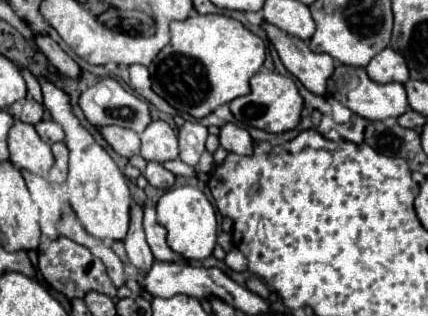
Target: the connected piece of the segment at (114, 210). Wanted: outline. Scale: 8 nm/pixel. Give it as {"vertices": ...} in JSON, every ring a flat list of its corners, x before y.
{"vertices":[[38,77,38,83,42,87,42,105,50,111,52,119,62,125,66,133,66,147,70,151,70,161,68,161,68,179,66,179,66,191,70,205,80,219,82,227,98,237,110,237,110,239,124,239,128,233,128,221,130,221,130,191,126,177,120,173,118,165,114,159,108,155,108,151,96,143,96,139,82,127,78,117,72,113,70,105,70,95,64,93,60,87,50,83,46,77]]}

